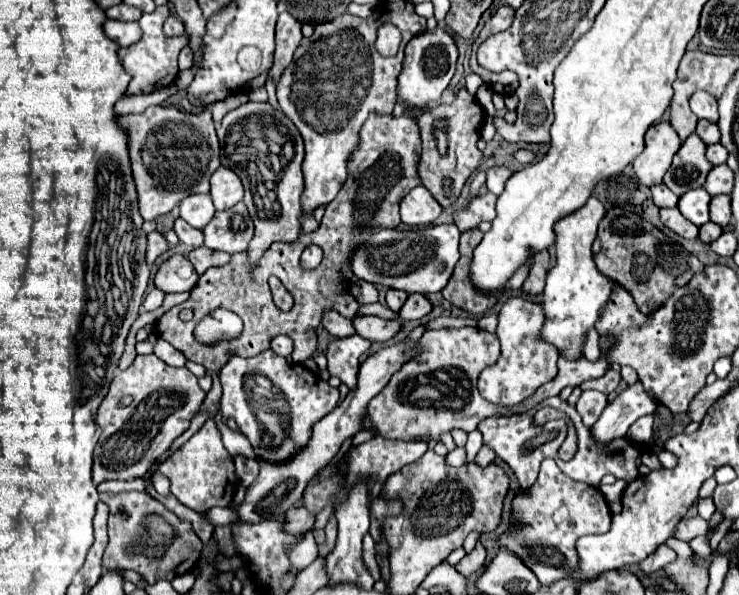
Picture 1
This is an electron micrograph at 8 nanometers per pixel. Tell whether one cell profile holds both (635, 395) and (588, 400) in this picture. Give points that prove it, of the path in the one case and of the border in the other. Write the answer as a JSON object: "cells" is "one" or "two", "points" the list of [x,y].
{"cells":"two","points":[[590,428],[597,422],[597,419],[599,419],[599,417],[601,416],[603,409],[605,409],[609,401]]}

